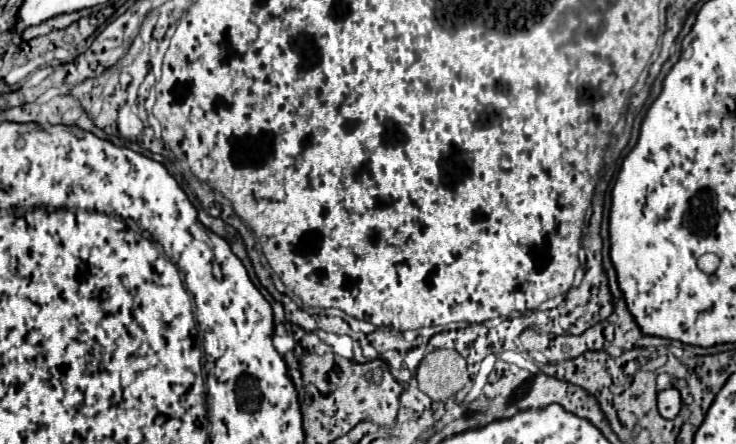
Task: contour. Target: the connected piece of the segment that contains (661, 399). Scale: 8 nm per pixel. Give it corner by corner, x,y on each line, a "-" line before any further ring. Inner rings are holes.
665,388
665,390
659,390
657,394
657,408
659,408
659,414
667,420
675,418
679,414
683,406
683,400
681,400
681,394
677,388

